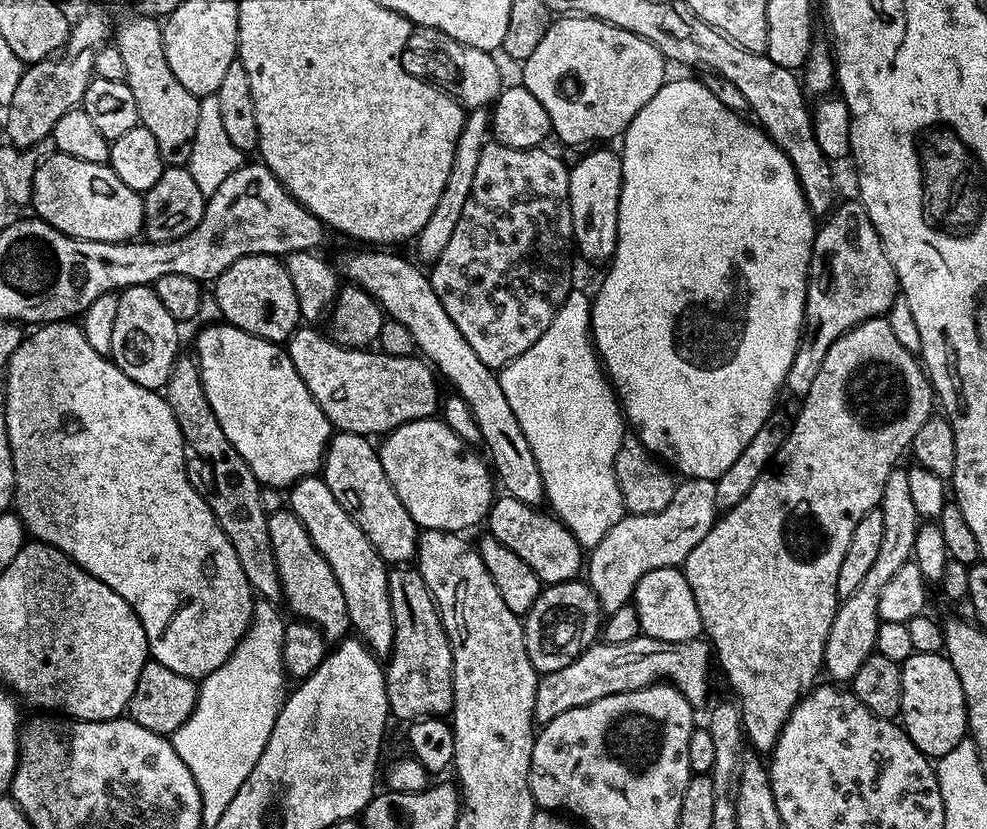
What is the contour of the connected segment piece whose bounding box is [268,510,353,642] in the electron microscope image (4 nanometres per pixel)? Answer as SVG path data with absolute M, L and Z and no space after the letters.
M290 510L271 513L268 517L270 530L270 546L274 546L274 562L278 562L278 578L283 603L288 603L287 611L293 617L308 620L330 642L339 642L353 631L350 622L350 609L346 607L344 588L338 586L338 578L334 578L334 570L330 570L330 562L318 554L314 542L310 542L310 534L306 534L306 526Z

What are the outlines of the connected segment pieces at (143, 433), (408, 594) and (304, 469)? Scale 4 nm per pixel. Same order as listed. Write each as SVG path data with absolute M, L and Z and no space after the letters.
M57 322L54 324L45 324L37 327L36 332L29 335L18 346L18 350L14 350L14 354L10 358L6 375L8 381L4 384L4 392L2 399L6 402L6 430L8 431L8 441L10 442L10 450L12 451L12 465L14 466L14 474L16 475L16 494L14 497L14 508L18 513L25 529L29 533L32 532L37 541L42 544L48 544L51 548L57 548L58 551L67 554L70 559L76 563L79 568L89 572L94 578L98 578L102 582L106 582L106 586L110 586L110 590L114 590L114 594L121 596L134 610L136 617L142 622L142 630L146 630L146 638L148 639L148 650L151 659L156 660L162 666L170 666L170 670L174 670L183 676L193 678L203 678L209 676L214 670L218 670L218 666L222 666L222 662L226 662L226 658L230 658L230 654L238 646L238 642L246 634L246 630L252 621L252 605L254 603L254 593L250 582L246 578L246 574L242 574L242 562L238 562L238 554L234 554L234 546L230 542L230 538L226 538L226 534L222 530L222 526L214 518L214 514L210 510L210 506L205 502L204 497L198 494L198 490L194 490L194 486L188 477L190 468L186 463L186 449L184 447L184 439L182 438L182 430L178 430L178 422L174 418L174 414L170 410L167 399L159 391L143 388L138 386L138 382L134 382L130 378L126 378L126 374L122 374L122 370L118 370L118 366L113 364L108 356L98 354L98 350L94 350L94 346L90 346L90 342L86 342L83 327L76 322Z
M389 567L388 593L394 618L394 642L386 660L384 677L388 711L395 719L397 716L405 722L425 716L447 717L454 702L452 644L419 567Z
M212 322L204 326L204 329L196 336L194 359L200 365L204 397L208 399L210 406L214 410L214 418L218 418L218 426L222 426L222 431L226 433L226 438L230 438L234 450L238 450L238 454L242 454L246 466L250 466L250 470L256 475L261 485L287 490L293 484L297 484L302 478L317 475L321 471L324 463L324 452L328 449L328 441L332 439L334 429L332 423L326 418L326 414L322 414L322 406L318 406L318 402L314 402L310 390L306 390L306 382L302 382L302 378L298 378L298 370L294 370L294 362L290 362L287 351L279 343L258 338L254 334L250 334L241 328L236 328L233 324L227 322Z

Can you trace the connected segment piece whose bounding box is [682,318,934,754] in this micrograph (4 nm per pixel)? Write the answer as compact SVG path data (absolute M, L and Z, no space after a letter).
M884 318L867 320L854 326L850 331L843 332L838 342L830 346L826 359L814 377L810 390L803 396L801 404L804 405L801 406L796 421L790 424L789 434L784 439L784 445L777 450L774 463L762 478L758 478L758 482L754 482L750 494L746 494L746 498L738 502L738 506L717 515L706 538L702 538L702 542L698 542L694 550L690 550L690 554L684 559L682 565L686 582L690 582L690 590L694 590L694 602L698 602L703 635L718 661L719 671L720 668L724 671L729 686L736 691L737 698L735 699L738 701L740 715L744 718L744 734L747 743L760 754L771 753L776 747L784 724L795 710L796 704L812 691L817 683L816 675L821 675L824 667L826 638L830 634L830 626L834 622L838 607L836 595L838 569L842 566L842 558L846 558L846 546L850 546L850 534L854 534L854 526L861 520L862 514L880 507L882 486L886 486L886 478L890 470L901 463L900 455L911 449L912 439L918 434L918 430L922 430L922 422L926 422L934 415L932 382L928 378L928 373L924 371L923 363L914 353L898 342L897 336L888 325L887 319Z

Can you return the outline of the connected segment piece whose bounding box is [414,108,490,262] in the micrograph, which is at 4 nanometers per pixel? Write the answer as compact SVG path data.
M473 108L465 115L462 134L458 138L458 146L454 154L454 166L450 168L450 178L446 180L446 190L434 206L434 214L430 214L426 226L415 236L416 252L421 261L435 262L442 250L450 243L454 229L458 227L458 218L462 218L462 209L466 206L466 198L470 198L470 186L474 186L474 173L478 170L478 157L490 143L490 112L488 108Z

